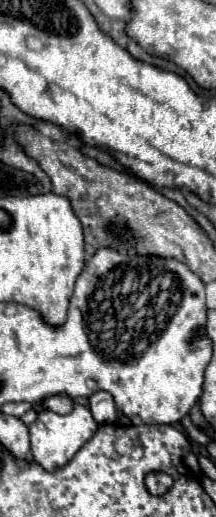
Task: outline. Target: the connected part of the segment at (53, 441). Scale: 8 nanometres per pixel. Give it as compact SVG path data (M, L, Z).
M76 404L72 408L70 414L56 414L56 412L48 412L48 410L42 410L36 418L34 424L30 424L30 444L32 444L32 456L34 460L48 472L54 472L62 466L66 466L72 456L94 436L94 432L98 430L98 424L96 420L92 418L92 412L82 406L82 404Z

